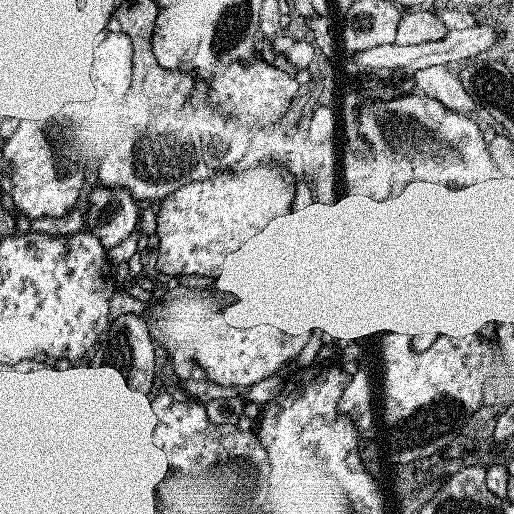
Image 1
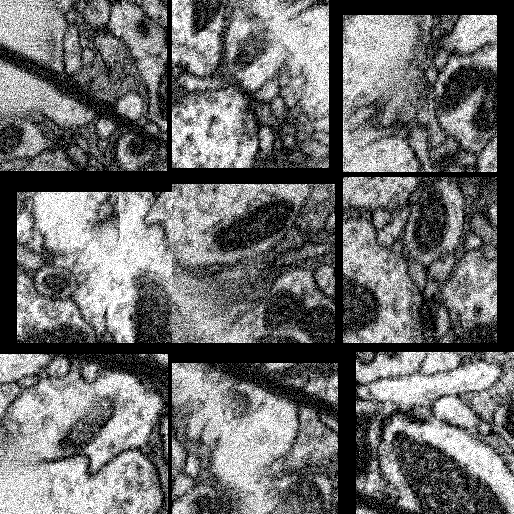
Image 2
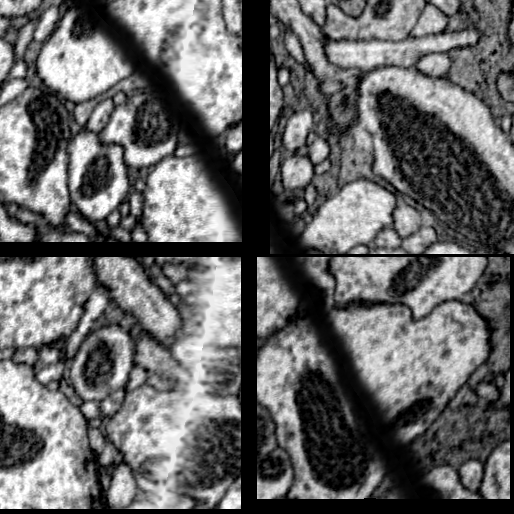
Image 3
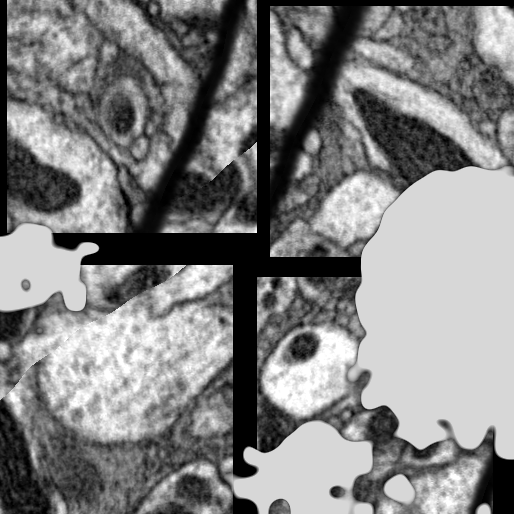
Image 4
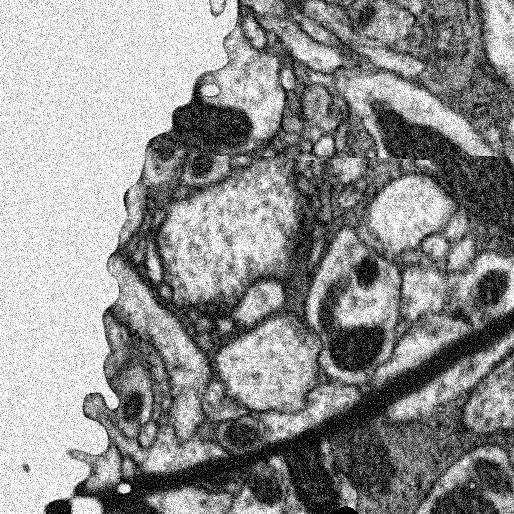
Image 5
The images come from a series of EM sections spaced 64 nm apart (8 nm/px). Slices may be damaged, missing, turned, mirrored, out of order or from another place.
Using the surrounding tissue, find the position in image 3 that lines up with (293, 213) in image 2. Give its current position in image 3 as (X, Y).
(441, 404)

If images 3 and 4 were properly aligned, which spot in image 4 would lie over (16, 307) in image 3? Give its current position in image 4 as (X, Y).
(34, 48)

